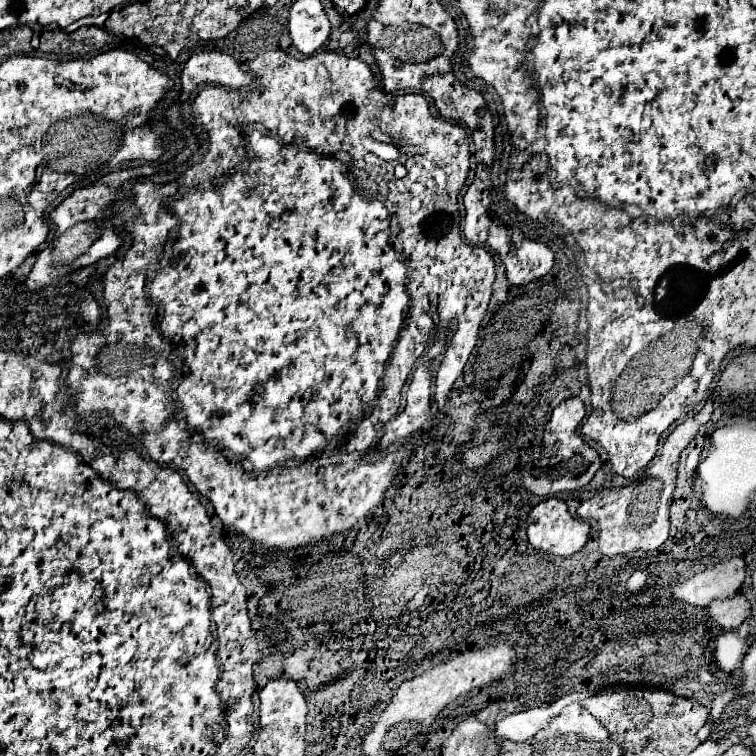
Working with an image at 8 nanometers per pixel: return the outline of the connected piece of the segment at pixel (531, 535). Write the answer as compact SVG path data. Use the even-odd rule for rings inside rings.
M549 498L537 504L527 516L527 540L535 550L543 550L555 556L571 556L579 552L589 538L589 524L585 520L573 518L567 512L567 506L559 498Z

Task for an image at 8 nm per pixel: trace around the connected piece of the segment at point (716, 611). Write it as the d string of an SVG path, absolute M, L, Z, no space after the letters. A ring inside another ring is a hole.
M735 594L727 600L713 600L705 610L723 630L735 630L749 616L749 608L747 598Z

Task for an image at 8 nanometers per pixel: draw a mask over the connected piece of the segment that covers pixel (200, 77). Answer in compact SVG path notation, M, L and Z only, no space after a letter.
M215 50L193 54L187 60L180 78L183 83L177 103L188 100L197 86L217 84L223 88L237 90L247 86L249 80L253 80L253 76L249 76L249 72L243 72L231 56L215 52Z

